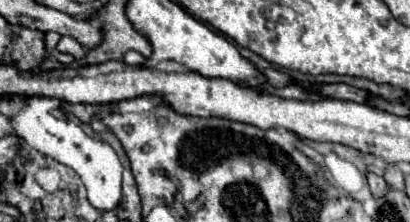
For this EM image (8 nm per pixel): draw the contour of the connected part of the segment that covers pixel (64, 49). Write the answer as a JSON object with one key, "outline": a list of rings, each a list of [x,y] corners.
{"outline":[[[66,36],[64,40],[60,40],[56,48],[61,53],[71,54],[75,59],[82,58],[86,52],[83,46],[69,36]]]}

